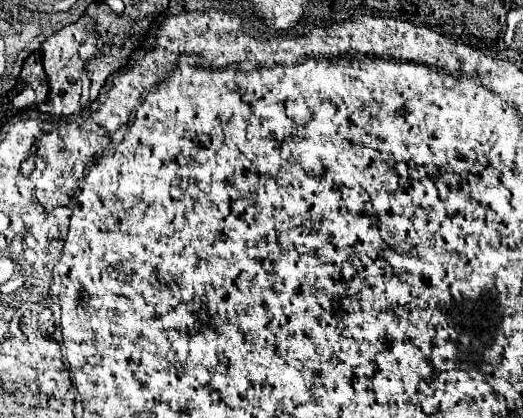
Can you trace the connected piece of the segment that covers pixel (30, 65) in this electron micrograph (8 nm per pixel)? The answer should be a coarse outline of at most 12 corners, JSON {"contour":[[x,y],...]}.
{"contour":[[40,51],[22,65],[20,91],[24,85],[36,93],[36,103],[48,99],[48,77],[42,71]]}

